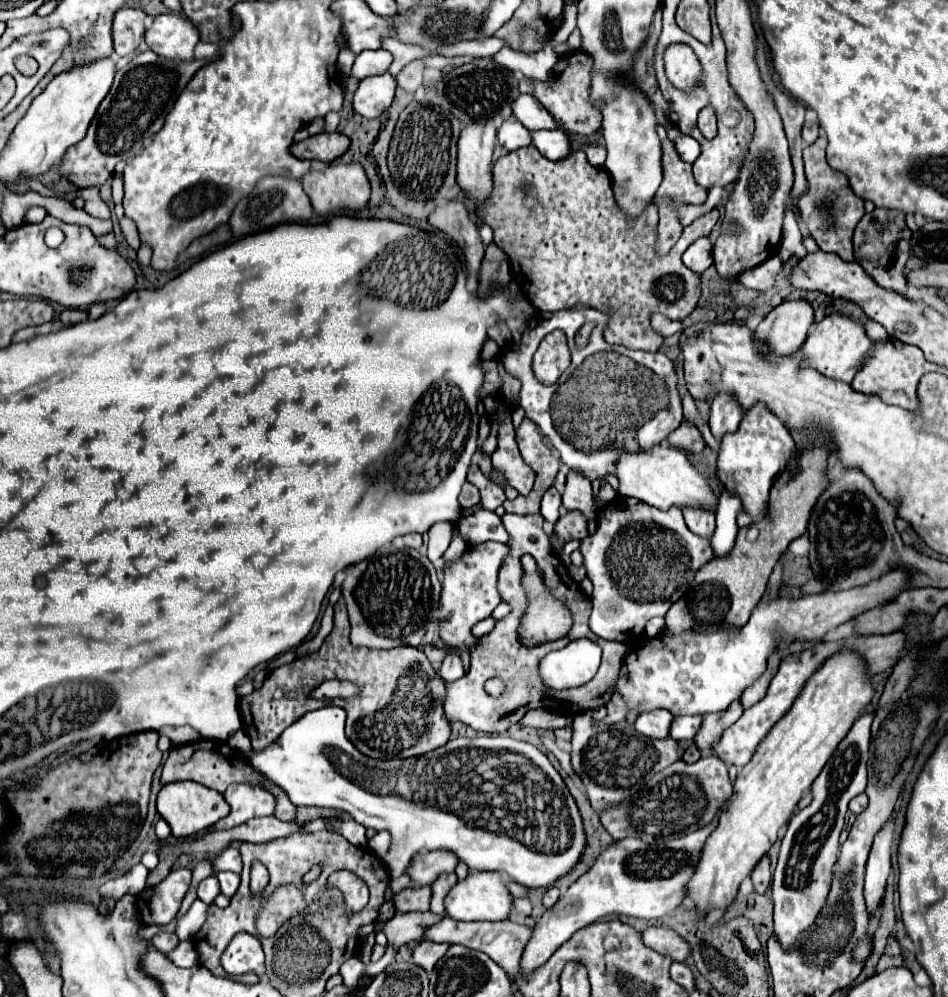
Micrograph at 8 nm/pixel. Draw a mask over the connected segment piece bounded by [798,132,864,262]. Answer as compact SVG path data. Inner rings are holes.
M824 132L820 134L820 138L814 144L806 146L806 150L804 150L804 168L806 168L808 188L798 198L800 218L806 224L810 236L820 246L820 250L834 252L842 260L852 262L854 260L854 256L852 256L852 232L854 232L856 224L860 222L860 218L864 216L864 200L852 192L848 176L844 176L844 172L828 166L824 150L826 150L826 134Z

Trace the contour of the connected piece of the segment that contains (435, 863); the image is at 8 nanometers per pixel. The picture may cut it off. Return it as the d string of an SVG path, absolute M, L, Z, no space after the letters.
M434 850L426 854L416 854L408 870L410 878L420 886L430 886L440 874L450 874L458 866L458 856L448 850Z

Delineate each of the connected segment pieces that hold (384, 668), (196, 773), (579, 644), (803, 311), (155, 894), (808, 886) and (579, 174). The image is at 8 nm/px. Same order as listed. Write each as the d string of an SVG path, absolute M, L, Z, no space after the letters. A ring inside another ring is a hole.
M338 600L338 604L334 606L334 628L328 634L328 638L324 640L320 652L314 652L310 656L304 658L296 658L292 664L280 666L274 672L270 672L270 676L264 680L262 688L256 690L256 696L248 696L248 704L242 706L244 712L244 720L252 718L252 724L244 724L244 732L250 736L252 740L252 748L254 750L262 750L266 744L274 742L274 738L278 738L282 734L284 728L288 728L292 722L296 722L300 716L304 716L306 712L314 710L314 702L306 702L306 692L310 692L310 688L316 688L316 684L324 682L324 680L352 680L360 686L360 696L356 698L356 702L338 702L340 708L346 710L348 718L346 718L346 736L348 740L352 740L352 744L366 756L376 758L376 760L392 760L392 758L410 758L410 756L422 756L434 748L440 748L448 742L450 738L450 722L446 720L444 712L442 716L428 716L428 720L424 718L410 718L404 714L396 714L394 710L384 710L386 704L392 702L392 694L398 688L398 678L414 674L414 672L432 672L432 666L426 658L426 654L420 648L414 646L400 646L394 650L372 650L372 648L358 648L350 644L350 624L348 624L348 614L346 614L346 606L344 600Z
M200 738L200 740L192 742L192 744L172 748L170 756L168 756L166 764L164 764L164 770L162 770L162 784L178 782L178 780L198 782L198 784L204 784L204 786L208 786L212 790L218 790L220 794L224 794L224 790L230 784L234 784L234 782L244 782L244 784L257 783L274 794L274 798L276 798L274 816L276 818L290 822L290 820L294 820L294 814L296 814L296 806L288 800L288 796L280 788L274 788L263 776L258 776L258 772L254 772L250 768L250 764L246 764L244 754L240 754L238 750L230 748L226 742L220 742L220 740L204 740L204 738Z
M573 640L568 646L542 658L542 680L552 688L574 688L586 684L598 670L601 648L592 640Z
M796 298L778 304L756 328L754 336L770 350L788 356L796 352L814 324L814 308L806 298Z
M174 868L170 874L152 888L146 900L140 900L140 920L144 924L168 924L180 910L182 898L190 888L192 872Z
M874 712L862 714L846 738L838 744L832 758L826 762L824 770L812 784L812 802L792 816L786 836L782 838L778 864L772 876L772 892L774 892L774 936L778 938L782 950L790 952L798 946L800 936L808 932L818 914L822 912L830 882L834 874L834 864L838 862L838 836L844 826L844 816L848 810L848 802L864 792L866 788L866 762L870 754L870 724Z
M530 144L506 156L500 156L494 164L492 174L494 174L494 192L484 202L484 206L476 210L476 216L484 224L492 226L494 242L506 250L510 258L510 268L520 284L520 290L542 312L548 310L558 312L562 308L572 308L574 304L582 302L590 308L610 314L610 322L604 332L608 344L622 344L634 350L638 348L646 352L656 352L664 338L652 330L650 314L660 312L672 320L682 320L696 308L700 298L700 276L684 266L682 254L694 240L710 234L712 226L718 222L716 208L702 214L690 226L686 226L680 240L670 248L670 252L666 256L658 256L656 206L650 204L640 218L630 220L630 216L626 216L618 208L612 196L610 174L604 168L590 166L582 150L566 156L564 160L554 162L542 156ZM522 184L530 184L528 194L522 192Z

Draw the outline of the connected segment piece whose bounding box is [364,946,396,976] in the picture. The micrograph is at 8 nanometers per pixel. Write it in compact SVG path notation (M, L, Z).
M386 946L386 954L378 960L378 962L368 962L364 964L364 970L366 970L366 976L376 976L378 972L382 972L396 956L396 950L392 946Z

